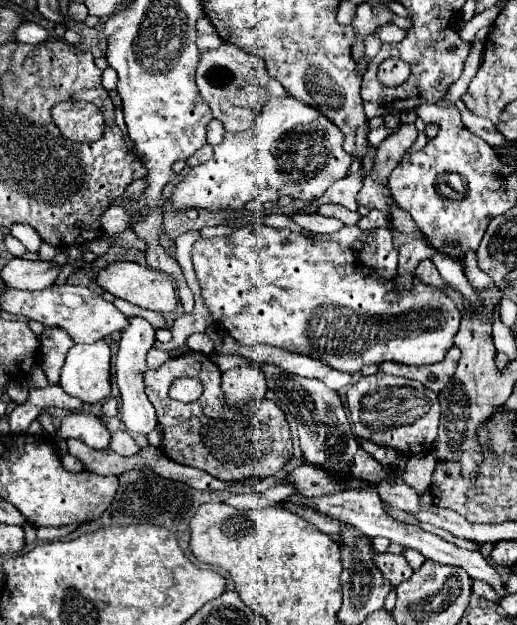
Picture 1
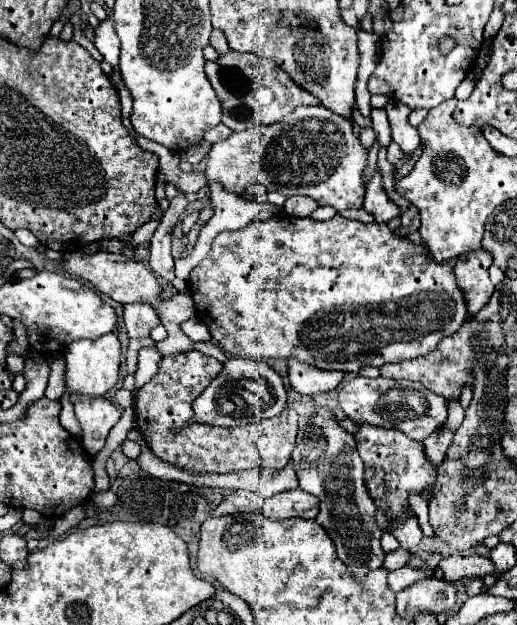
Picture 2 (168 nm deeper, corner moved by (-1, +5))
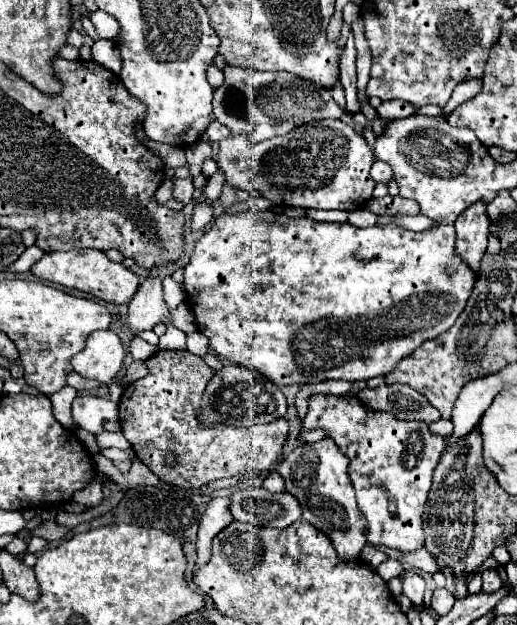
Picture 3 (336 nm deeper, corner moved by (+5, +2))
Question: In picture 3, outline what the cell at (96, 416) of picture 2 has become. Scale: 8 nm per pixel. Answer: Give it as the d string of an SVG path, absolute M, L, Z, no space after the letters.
M77 396L73 400L73 420L79 428L101 434L105 422L117 420L117 404L99 396Z

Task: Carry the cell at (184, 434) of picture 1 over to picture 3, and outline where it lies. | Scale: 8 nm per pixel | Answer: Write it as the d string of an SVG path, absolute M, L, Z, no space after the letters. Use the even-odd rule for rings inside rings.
M159 350L151 358L145 360L147 376L133 382L125 388L121 402L119 402L119 422L123 436L131 442L137 458L163 482L169 482L173 486L181 488L203 488L211 480L219 478L233 478L233 476L245 476L251 478L255 474L265 472L271 464L277 462L277 456L283 450L283 444L287 440L287 420L281 418L271 424L257 424L257 426L221 426L213 424L209 428L197 426L197 410L201 408L201 396L205 392L207 382L215 376L215 370L211 370L201 356L195 356L187 350ZM167 454L175 454L177 464L169 466L165 462Z

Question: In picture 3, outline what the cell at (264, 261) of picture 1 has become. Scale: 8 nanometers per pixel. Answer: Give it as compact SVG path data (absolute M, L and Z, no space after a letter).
M249 210L241 214L223 212L215 220L213 228L199 238L195 252L183 270L183 276L185 276L185 290L187 290L185 302L197 318L199 332L209 338L209 346L217 352L217 356L231 364L247 366L261 372L267 380L271 380L279 388L291 384L297 386L309 384L321 372L327 372L327 380L349 380L349 382L361 382L373 376L389 374L405 356L413 354L423 342L437 338L439 334L443 334L455 324L457 316L461 314L461 310L469 300L475 282L475 272L455 254L453 226L437 226L425 232L413 232L395 222L377 224L371 228L357 228L351 226L349 222L317 222L309 216L289 218L273 210Z

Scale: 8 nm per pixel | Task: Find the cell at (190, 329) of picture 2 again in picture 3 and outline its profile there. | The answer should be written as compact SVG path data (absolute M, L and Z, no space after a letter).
M191 332L187 334L187 350L199 356L205 356L209 352L209 342L201 332Z

